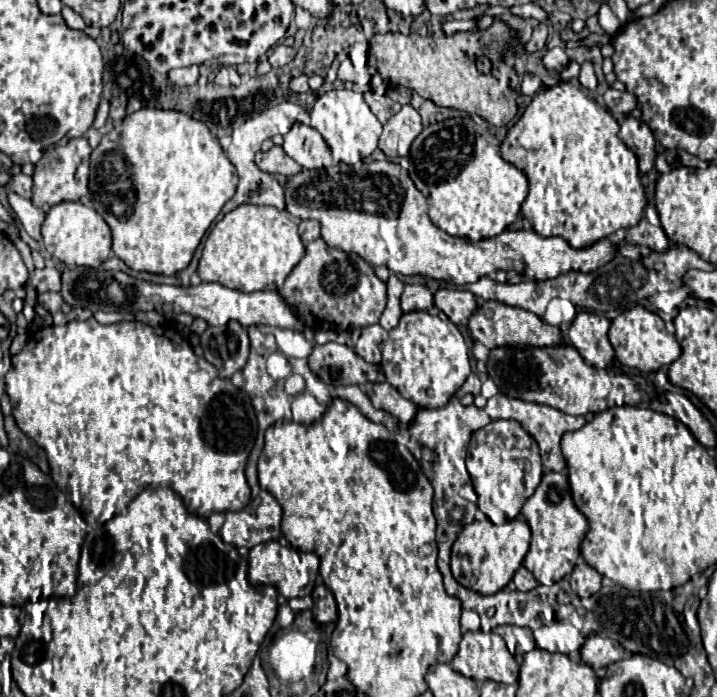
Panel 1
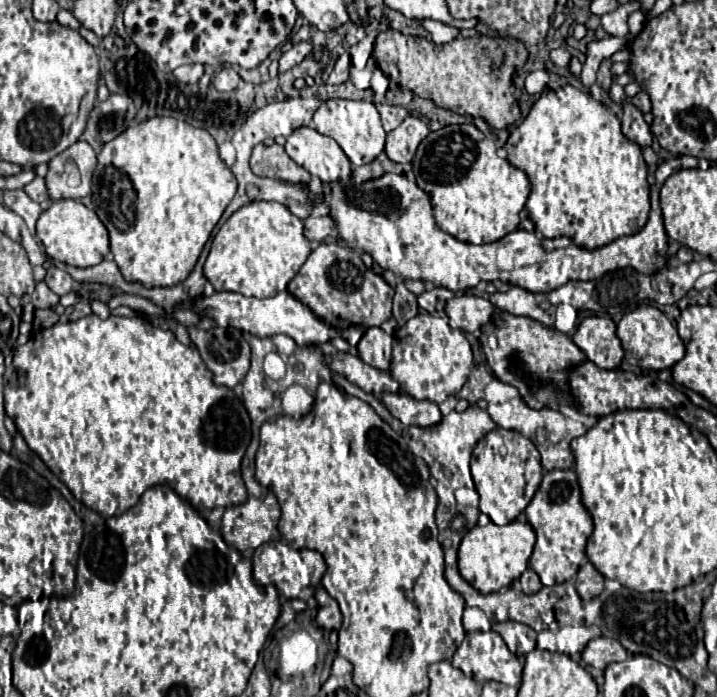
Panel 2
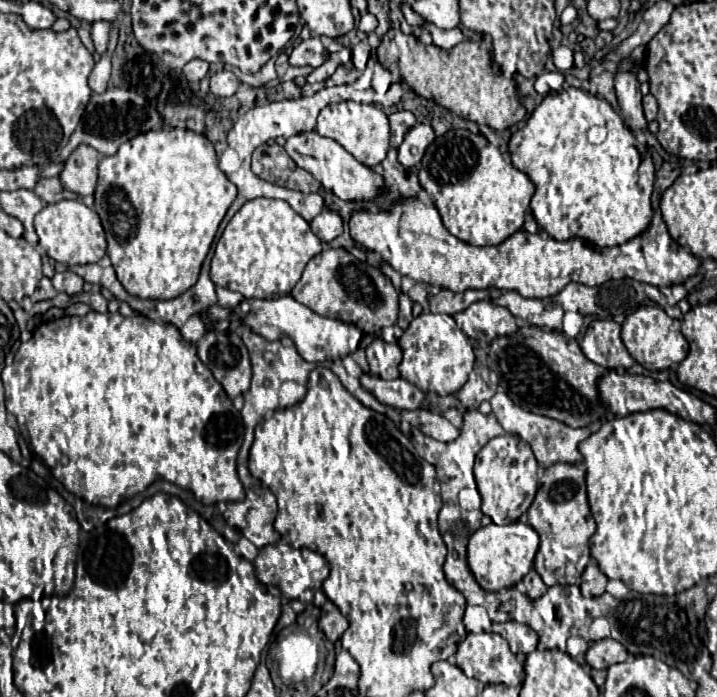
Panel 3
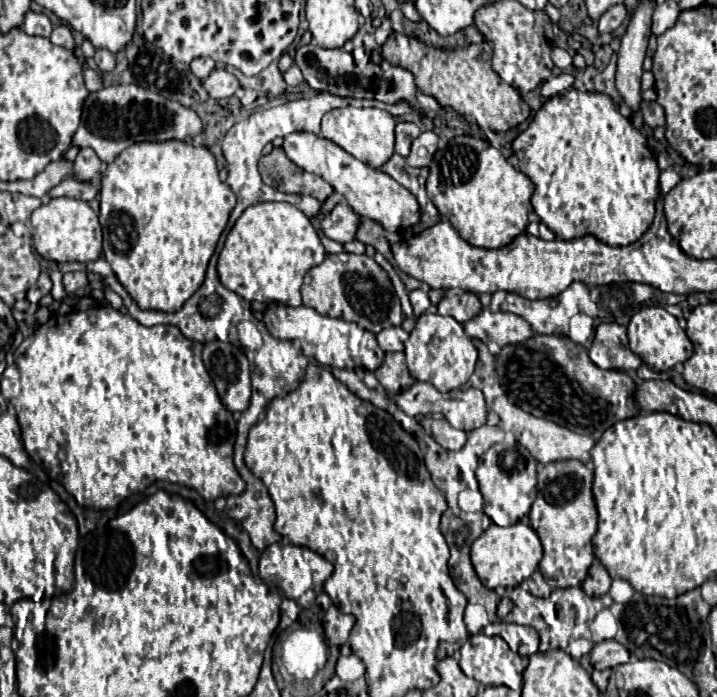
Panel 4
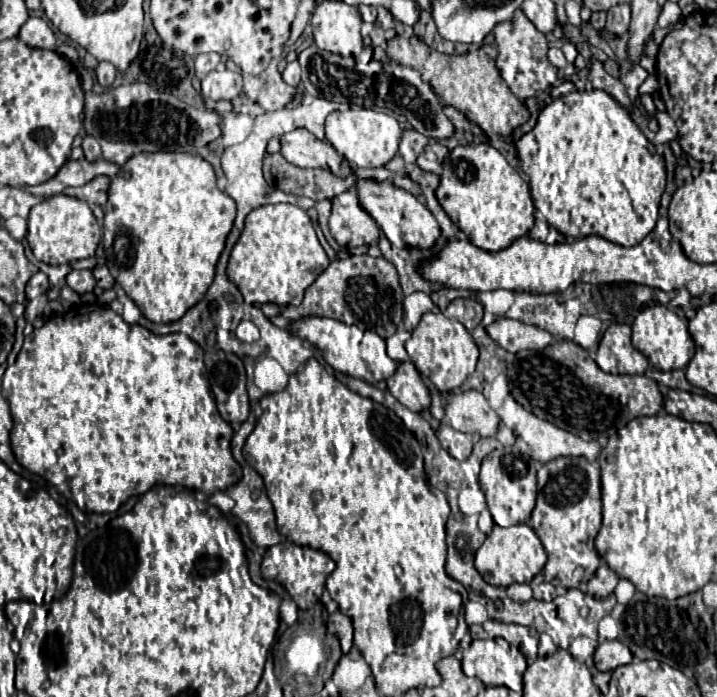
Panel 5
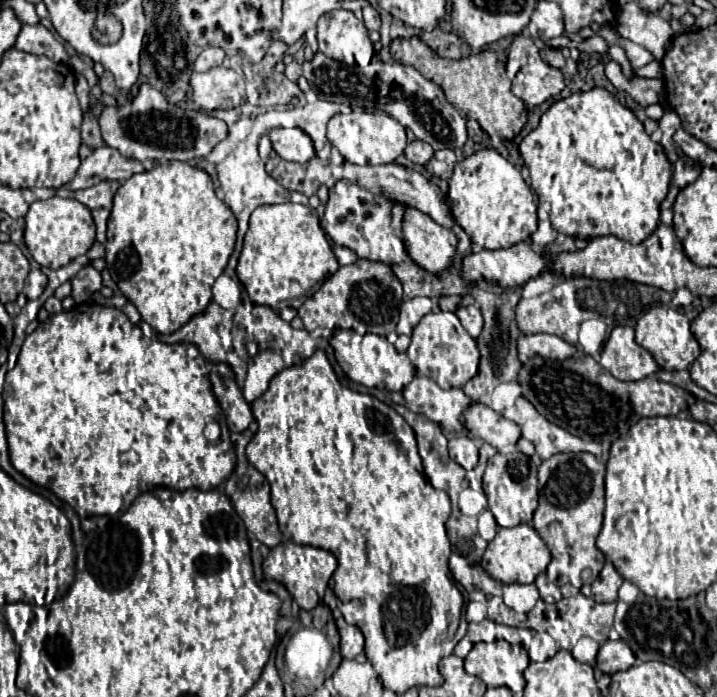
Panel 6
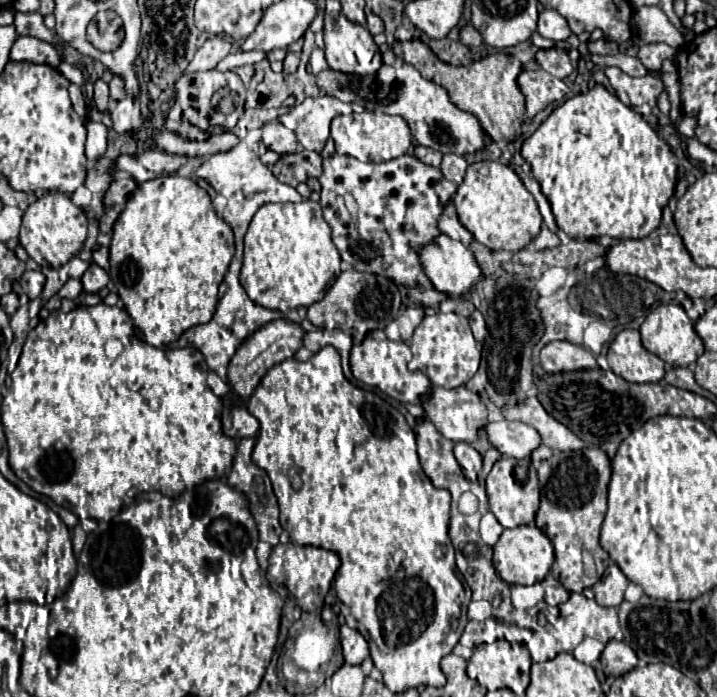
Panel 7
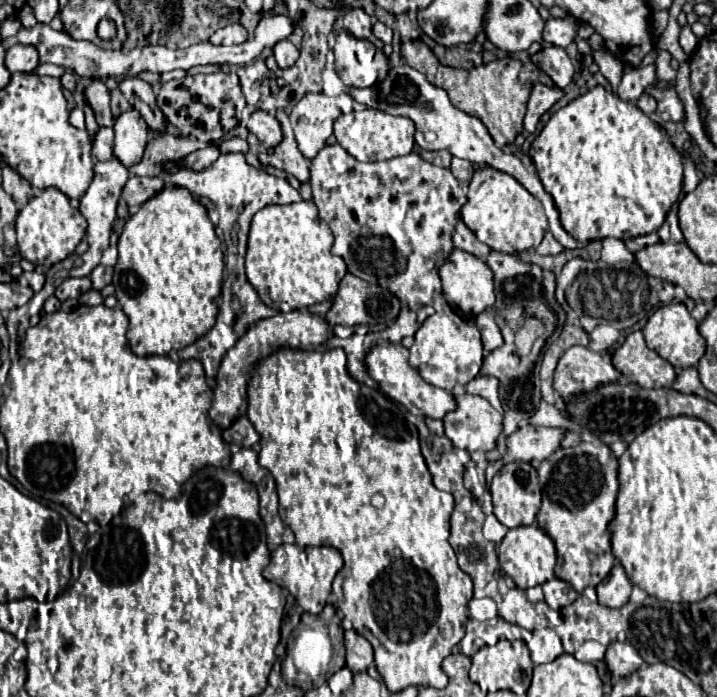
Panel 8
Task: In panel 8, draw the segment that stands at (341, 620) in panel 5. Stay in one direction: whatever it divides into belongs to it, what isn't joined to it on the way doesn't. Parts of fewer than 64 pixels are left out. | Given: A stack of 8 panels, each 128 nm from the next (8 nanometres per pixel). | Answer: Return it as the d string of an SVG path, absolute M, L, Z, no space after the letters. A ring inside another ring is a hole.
M346 630L344 644L346 644L346 666L354 674L366 672L366 668L374 662L370 642L364 636L356 634L356 630Z

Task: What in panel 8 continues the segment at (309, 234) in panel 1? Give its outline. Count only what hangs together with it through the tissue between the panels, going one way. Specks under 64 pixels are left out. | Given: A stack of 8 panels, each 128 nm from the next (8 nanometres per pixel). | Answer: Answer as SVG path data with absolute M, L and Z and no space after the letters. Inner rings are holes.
M334 144L324 146L318 156L312 158L310 174L310 186L318 214L334 234L332 254L340 256L346 262L348 272L370 284L388 288L412 310L432 304L434 296L442 292L438 266L454 248L454 226L460 216L460 208L466 202L466 192L462 184L452 176L452 172L422 160L416 152L384 162L364 164L354 160L340 144Z

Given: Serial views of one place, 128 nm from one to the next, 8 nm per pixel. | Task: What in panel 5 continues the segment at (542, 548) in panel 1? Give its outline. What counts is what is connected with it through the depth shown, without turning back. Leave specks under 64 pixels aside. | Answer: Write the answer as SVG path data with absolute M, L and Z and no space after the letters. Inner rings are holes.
M562 456L538 470L538 500L530 516L530 526L542 540L548 554L544 566L546 582L564 588L578 588L594 576L600 556L594 548L594 538L602 524L602 500L600 500L600 468L586 458Z

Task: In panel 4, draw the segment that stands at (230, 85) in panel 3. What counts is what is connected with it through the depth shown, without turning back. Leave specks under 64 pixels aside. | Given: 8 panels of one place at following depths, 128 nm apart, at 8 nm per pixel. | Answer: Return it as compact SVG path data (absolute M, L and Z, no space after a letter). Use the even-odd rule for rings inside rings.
M216 68L206 80L204 80L204 86L208 90L208 94L212 98L230 98L234 96L236 88L240 88L238 80L234 74L230 74L228 70L224 68Z

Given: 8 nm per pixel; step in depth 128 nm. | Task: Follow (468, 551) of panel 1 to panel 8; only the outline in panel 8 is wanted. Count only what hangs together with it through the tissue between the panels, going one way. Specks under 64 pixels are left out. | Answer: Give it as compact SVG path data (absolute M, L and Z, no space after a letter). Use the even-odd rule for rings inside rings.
M536 524L520 526L514 530L508 530L508 534L502 538L500 548L498 548L498 560L500 560L502 572L510 576L520 590L526 590L530 586L538 586L554 578L556 548L550 536L542 532L542 528L538 528Z

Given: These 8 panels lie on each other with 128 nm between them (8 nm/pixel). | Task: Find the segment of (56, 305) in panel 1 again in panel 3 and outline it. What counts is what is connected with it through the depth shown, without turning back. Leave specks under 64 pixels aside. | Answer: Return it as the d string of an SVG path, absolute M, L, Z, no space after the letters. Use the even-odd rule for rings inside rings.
M42 278L40 280L40 286L38 286L38 290L32 294L32 302L40 302L40 300L50 300L50 298L54 298L58 292L54 290L54 286L52 286L52 282L50 282L50 278Z

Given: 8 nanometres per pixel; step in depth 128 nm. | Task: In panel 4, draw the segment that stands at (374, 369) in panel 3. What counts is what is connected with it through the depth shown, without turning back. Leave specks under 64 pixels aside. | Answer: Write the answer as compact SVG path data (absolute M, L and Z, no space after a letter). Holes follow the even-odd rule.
M386 352L382 360L382 368L378 368L374 376L388 392L398 392L414 384L414 378L410 376L404 362L404 352Z

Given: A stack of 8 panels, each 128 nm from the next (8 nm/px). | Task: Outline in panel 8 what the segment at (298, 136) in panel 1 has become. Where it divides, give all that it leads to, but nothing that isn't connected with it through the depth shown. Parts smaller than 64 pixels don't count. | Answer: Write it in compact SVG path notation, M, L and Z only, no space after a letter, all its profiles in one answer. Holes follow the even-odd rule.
M258 110L258 112L250 114L246 126L248 126L248 130L250 130L252 134L258 136L258 140L260 140L260 144L262 144L264 148L276 148L276 146L282 142L280 122L278 122L274 116L270 116L268 112ZM454 248L454 252L450 252L450 256L438 268L438 274L440 274L440 280L442 280L442 294L444 294L444 298L448 300L450 306L456 304L460 310L470 312L470 314L478 314L478 312L492 308L492 304L494 304L492 272L482 258L470 256L468 252Z

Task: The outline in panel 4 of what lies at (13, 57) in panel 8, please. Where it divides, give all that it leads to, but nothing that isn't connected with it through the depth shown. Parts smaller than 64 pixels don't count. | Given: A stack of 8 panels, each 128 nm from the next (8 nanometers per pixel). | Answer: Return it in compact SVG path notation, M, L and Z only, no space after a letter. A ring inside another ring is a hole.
M32 10L26 12L22 28L24 28L24 32L30 34L30 36L44 36L44 38L48 38L50 32L52 32L50 18L48 18L46 14L38 14L38 12L32 12Z

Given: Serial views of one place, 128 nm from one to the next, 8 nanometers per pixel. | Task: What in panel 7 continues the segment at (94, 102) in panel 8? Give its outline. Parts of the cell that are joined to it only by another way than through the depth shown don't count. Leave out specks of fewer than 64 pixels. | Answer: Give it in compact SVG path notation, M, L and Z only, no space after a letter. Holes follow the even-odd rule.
M98 78L94 82L94 102L98 106L98 110L108 110L108 104L110 104L110 96L108 96L108 84Z

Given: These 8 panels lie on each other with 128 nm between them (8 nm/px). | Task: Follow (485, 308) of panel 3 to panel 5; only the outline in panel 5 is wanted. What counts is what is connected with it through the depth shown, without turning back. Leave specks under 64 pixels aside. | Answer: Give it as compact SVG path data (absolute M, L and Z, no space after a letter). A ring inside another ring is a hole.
M498 318L494 320L490 326L486 326L488 336L502 346L504 350L516 354L520 350L538 350L538 348L546 348L548 344L552 344L552 336L542 330L542 328L534 328L530 324L522 324L518 320L510 320L510 318Z

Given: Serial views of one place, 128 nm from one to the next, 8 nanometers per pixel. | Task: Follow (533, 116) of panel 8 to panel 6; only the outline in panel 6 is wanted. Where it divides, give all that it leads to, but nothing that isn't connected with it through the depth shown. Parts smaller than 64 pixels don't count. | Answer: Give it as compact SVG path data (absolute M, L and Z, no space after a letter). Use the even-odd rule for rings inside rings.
M518 32L518 36L512 36L510 38L510 46L508 46L508 64L506 64L506 74L516 74L512 78L512 92L514 96L518 96L528 108L532 106L538 106L542 104L544 100L552 98L552 96L558 96L564 88L564 78L562 78L562 72L558 68L552 68L548 66L542 58L540 58L540 52L538 52L538 46L536 42L526 36L526 32Z

